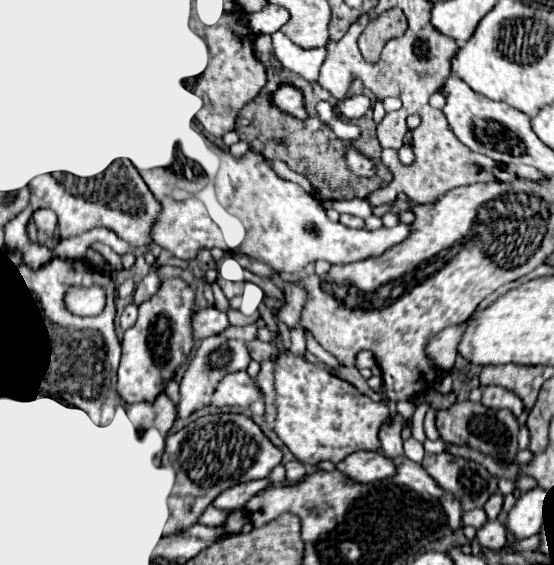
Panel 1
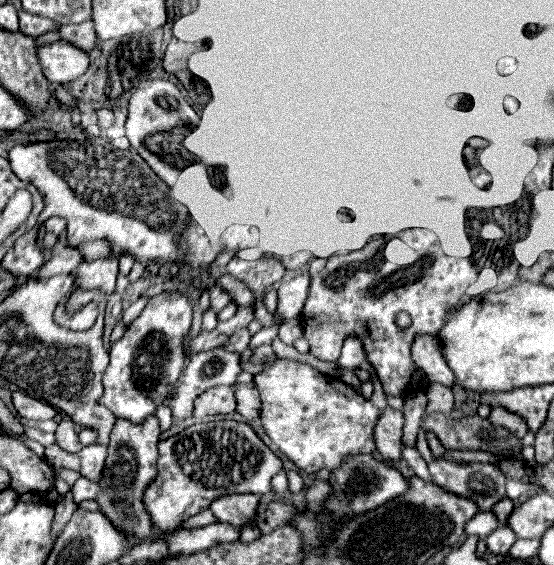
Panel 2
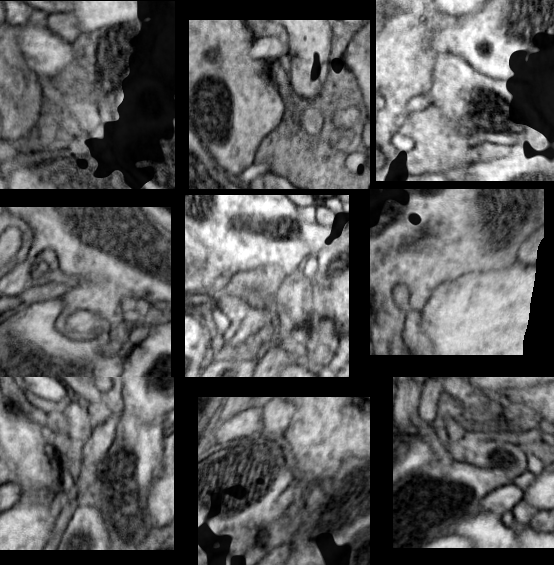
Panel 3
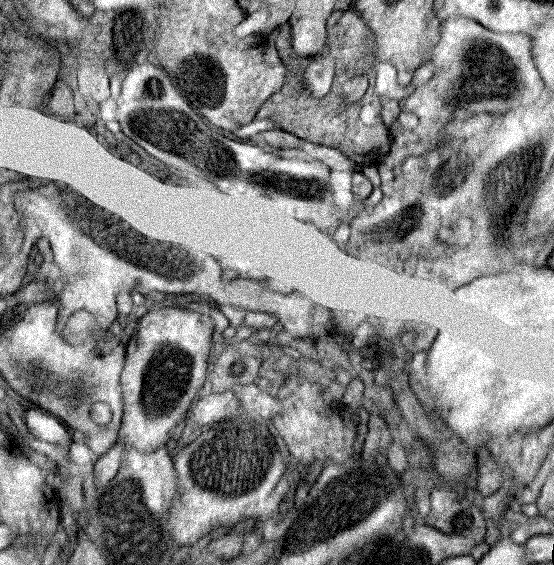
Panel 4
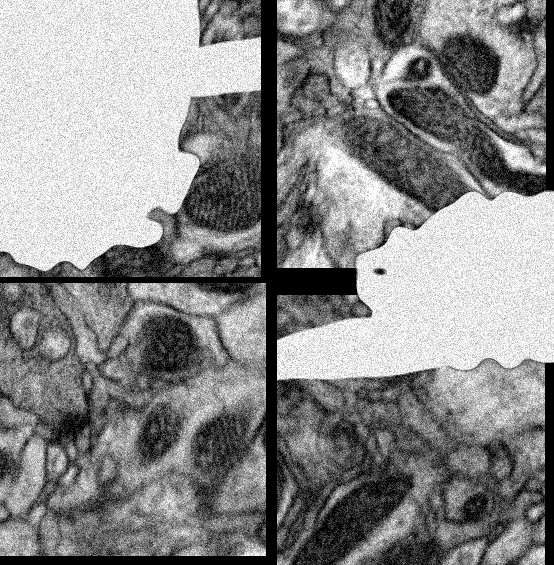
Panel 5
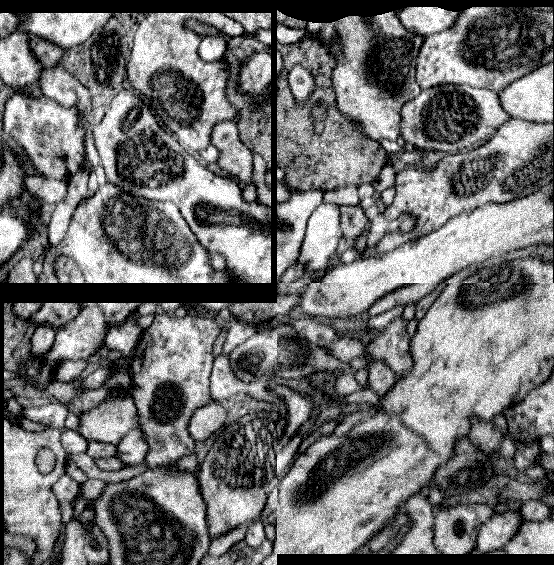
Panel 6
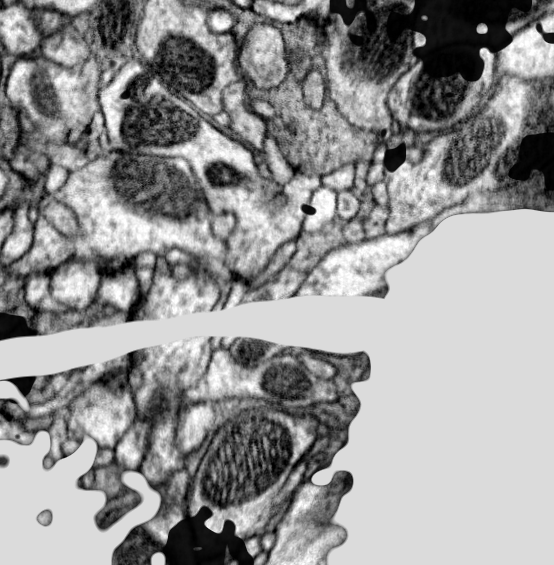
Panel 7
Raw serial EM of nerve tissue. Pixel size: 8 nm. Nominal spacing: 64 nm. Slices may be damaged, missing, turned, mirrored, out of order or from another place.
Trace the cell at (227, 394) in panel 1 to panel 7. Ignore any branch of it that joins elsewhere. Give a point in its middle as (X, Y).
(194, 425)

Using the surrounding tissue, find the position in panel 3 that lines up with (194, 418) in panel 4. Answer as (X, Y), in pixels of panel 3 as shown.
(209, 437)

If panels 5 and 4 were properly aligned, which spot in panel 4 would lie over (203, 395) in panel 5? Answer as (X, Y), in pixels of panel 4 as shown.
(508, 124)

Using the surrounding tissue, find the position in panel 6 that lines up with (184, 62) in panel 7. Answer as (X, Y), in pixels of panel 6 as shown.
(171, 93)

